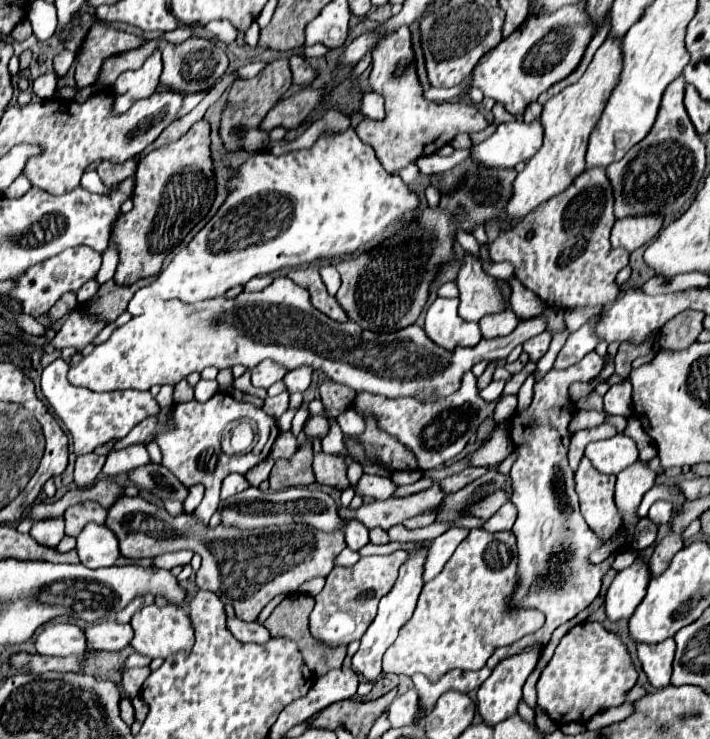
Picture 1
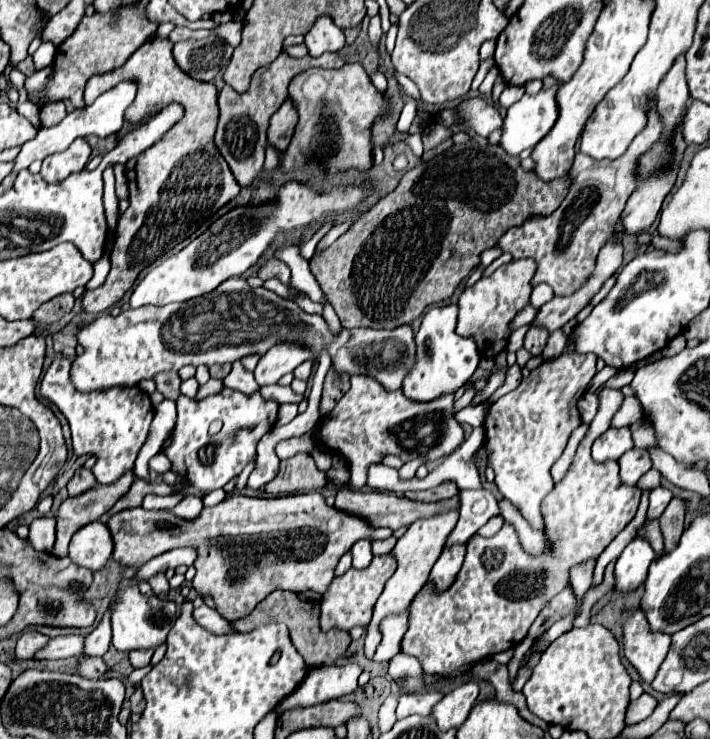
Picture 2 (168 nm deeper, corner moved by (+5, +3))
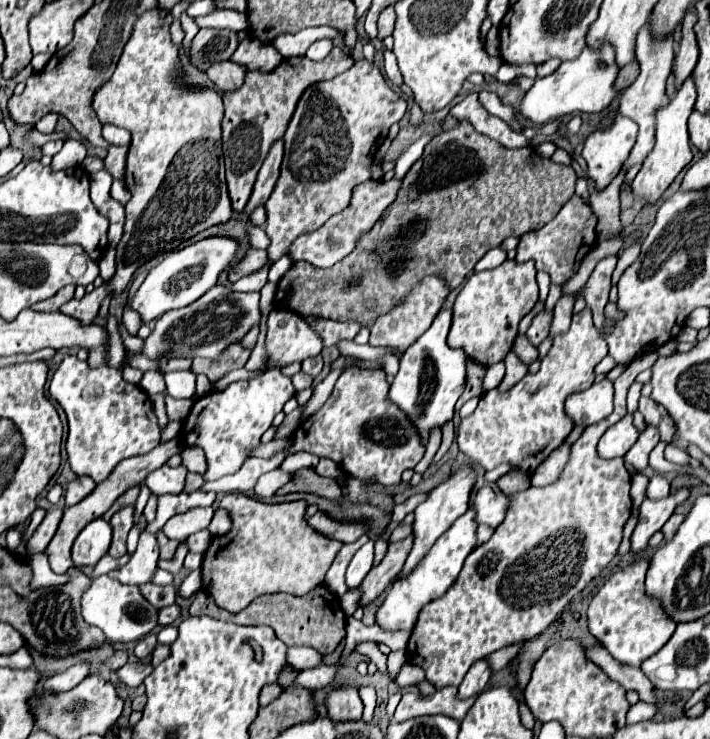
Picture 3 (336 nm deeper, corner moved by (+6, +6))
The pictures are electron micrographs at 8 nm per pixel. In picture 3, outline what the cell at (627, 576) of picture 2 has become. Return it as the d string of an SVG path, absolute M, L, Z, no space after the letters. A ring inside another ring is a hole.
M679 490L671 496L667 496L665 500L657 500L657 502L645 498L645 502L641 504L637 526L631 536L631 554L633 556L637 556L639 552L643 552L647 548L649 538L663 528L663 524L675 512L675 506L681 504L687 496L689 496L689 490Z

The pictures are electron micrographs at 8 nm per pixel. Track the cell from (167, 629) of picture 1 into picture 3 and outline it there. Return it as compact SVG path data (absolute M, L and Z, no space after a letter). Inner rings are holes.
M109 576L93 578L91 588L83 596L83 618L87 624L99 626L111 642L137 642L157 628L159 608L149 604L137 586L125 586Z

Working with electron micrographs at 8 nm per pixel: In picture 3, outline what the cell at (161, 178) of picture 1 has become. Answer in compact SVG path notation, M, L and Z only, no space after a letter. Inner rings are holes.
M149 10L145 12L135 28L133 34L121 54L115 74L95 92L93 96L93 110L101 122L119 124L131 132L131 146L127 154L127 172L125 172L125 186L131 192L131 200L127 202L127 220L123 228L121 242L117 244L115 256L115 274L111 280L103 282L93 292L85 294L81 300L69 300L61 306L61 312L67 316L75 316L83 324L89 324L99 314L99 306L107 296L119 296L127 284L131 282L135 270L145 264L147 260L175 250L179 244L195 236L197 232L227 222L233 216L227 184L225 184L225 164L221 152L221 118L223 118L223 102L221 96L207 88L189 84L185 80L185 72L181 70L183 58L179 46L171 42L169 26L173 18L169 10Z

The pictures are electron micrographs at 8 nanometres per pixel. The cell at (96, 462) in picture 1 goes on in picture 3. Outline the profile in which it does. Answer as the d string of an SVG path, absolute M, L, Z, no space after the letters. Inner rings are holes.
M79 476L73 482L69 482L67 484L67 490L65 490L67 506L73 506L73 504L81 502L93 488L95 488L95 482L89 476Z

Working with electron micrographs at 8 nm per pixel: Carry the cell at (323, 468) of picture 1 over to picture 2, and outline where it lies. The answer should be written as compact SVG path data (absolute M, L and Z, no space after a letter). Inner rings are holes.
M342 489L336 495L334 507L338 511L348 513L348 515L356 515L356 517L366 519L366 523L370 523L370 527L374 527L374 529L376 527L388 527L388 529L396 531L398 527L410 525L416 519L430 517L430 515L434 515L438 511L448 511L450 507L458 507L458 495L448 499L448 501L442 501L442 503L414 503L414 501L408 501L406 497L396 497L394 493L362 493L362 491Z

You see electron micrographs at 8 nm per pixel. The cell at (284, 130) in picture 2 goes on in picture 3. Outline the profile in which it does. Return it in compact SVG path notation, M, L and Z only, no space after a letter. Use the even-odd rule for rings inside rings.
M283 138L281 140L275 140L275 144L269 148L269 154L259 170L259 176L257 176L257 182L255 182L255 188L253 188L253 194L245 206L247 214L259 206L259 204L265 204L265 200L269 198L277 178L279 178L279 166L281 166L281 160L283 160Z

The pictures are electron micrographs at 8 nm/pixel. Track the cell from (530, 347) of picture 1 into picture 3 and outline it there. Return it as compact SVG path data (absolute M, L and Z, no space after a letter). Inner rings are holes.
M541 312L533 318L533 324L527 330L527 338L531 340L533 346L539 346L549 336L549 322L551 322L549 312Z

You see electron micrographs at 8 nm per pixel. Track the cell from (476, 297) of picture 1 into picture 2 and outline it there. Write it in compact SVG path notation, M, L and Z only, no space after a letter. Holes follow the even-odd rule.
M532 259L516 261L502 265L488 277L483 277L472 287L464 290L458 301L458 327L456 333L462 337L472 337L480 355L486 359L494 359L498 353L506 349L506 339L510 337L512 319L530 303L532 293L532 277L536 273L536 265Z

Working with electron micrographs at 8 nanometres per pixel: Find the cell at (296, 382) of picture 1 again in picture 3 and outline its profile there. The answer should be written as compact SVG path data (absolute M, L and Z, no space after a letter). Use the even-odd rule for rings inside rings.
M321 356L307 358L307 360L305 360L301 366L303 366L301 370L303 370L305 374L309 374L309 376L313 376L313 378L315 378L315 376L321 372L321 368L323 368L323 358L321 358Z

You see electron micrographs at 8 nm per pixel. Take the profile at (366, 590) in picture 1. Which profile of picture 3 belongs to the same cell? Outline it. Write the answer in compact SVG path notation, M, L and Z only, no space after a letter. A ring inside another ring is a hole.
M409 536L401 542L389 544L383 560L379 564L375 564L371 568L371 572L365 576L365 580L361 582L361 586L355 588L355 590L361 592L361 600L359 600L361 608L375 602L383 594L383 590L395 580L397 572L401 570L403 562L405 562L405 558L411 550L411 544L413 544L413 536Z

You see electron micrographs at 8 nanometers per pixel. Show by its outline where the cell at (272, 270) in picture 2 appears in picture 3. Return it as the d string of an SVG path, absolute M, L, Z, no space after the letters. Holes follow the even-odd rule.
M251 248L251 250L247 252L247 256L229 272L229 280L235 282L235 280L239 280L239 278L243 278L243 276L249 276L249 274L261 270L263 266L271 266L271 262L269 262L269 258L267 258L267 252L265 252L265 250L255 250L255 248Z

